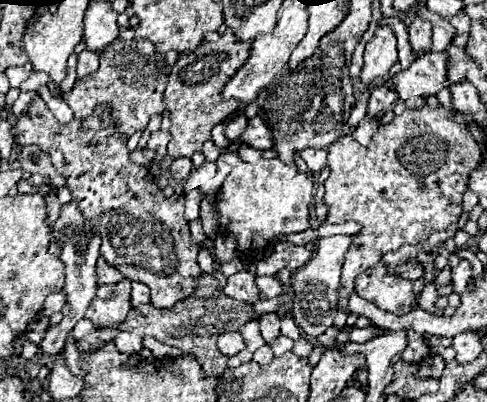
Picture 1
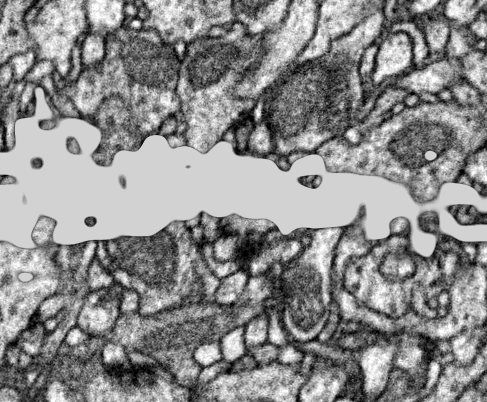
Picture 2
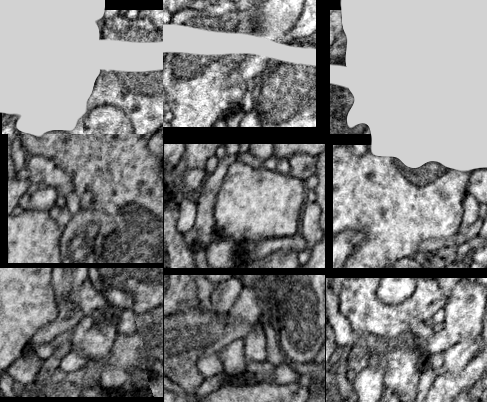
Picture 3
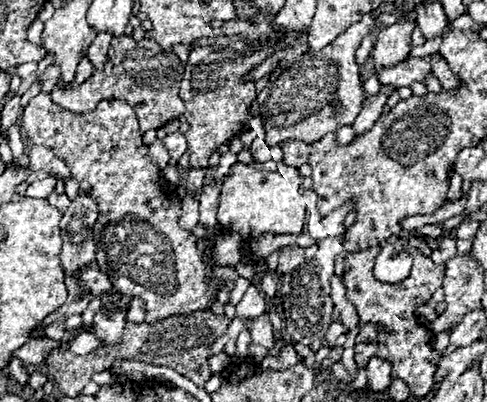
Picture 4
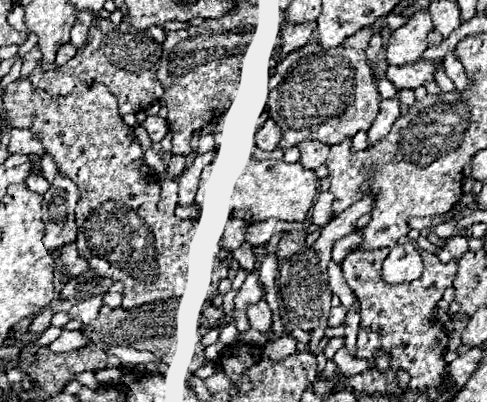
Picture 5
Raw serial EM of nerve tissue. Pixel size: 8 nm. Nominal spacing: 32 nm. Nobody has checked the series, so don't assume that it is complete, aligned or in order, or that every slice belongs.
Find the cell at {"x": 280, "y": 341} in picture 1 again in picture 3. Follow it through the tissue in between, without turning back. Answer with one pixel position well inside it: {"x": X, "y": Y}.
{"x": 263, "y": 370}

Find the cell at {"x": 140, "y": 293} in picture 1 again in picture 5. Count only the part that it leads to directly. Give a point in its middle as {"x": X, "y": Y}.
{"x": 113, "y": 300}

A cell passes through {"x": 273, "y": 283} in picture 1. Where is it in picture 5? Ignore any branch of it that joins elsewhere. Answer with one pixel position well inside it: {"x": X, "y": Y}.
{"x": 251, "y": 292}

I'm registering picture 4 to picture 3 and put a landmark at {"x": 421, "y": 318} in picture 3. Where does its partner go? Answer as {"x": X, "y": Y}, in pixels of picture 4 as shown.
{"x": 421, "y": 296}

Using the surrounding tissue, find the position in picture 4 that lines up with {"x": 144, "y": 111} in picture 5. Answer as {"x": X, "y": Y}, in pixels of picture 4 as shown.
{"x": 164, "y": 128}

